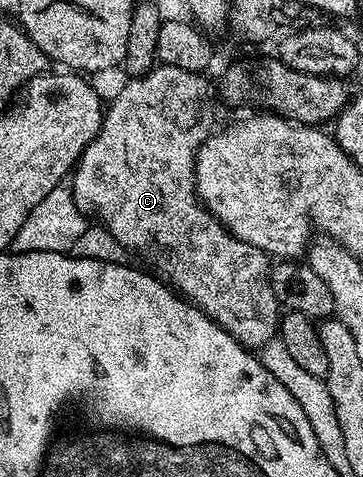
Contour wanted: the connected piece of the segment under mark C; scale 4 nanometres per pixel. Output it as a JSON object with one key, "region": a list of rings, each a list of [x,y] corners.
{"region":[[[162,64],[142,77],[129,77],[117,98],[110,105],[108,102],[95,139],[82,151],[71,175],[71,188],[86,218],[98,217],[123,248],[142,253],[190,305],[207,314],[240,345],[259,351],[279,333],[279,302],[269,278],[271,258],[259,247],[251,247],[251,243],[228,233],[197,196],[197,148],[211,133],[209,85],[205,79],[200,73]]]}

